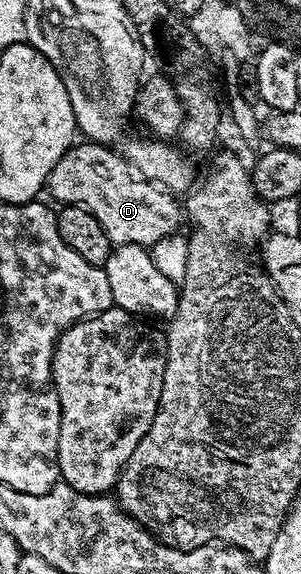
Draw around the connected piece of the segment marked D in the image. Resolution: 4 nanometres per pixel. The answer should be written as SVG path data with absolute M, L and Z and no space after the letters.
M84 140L83 145L80 143L72 144L71 148L65 151L65 155L61 155L61 159L57 159L57 163L53 167L53 171L47 176L45 186L46 192L51 192L50 200L52 202L59 201L63 205L82 205L84 209L88 209L93 215L93 219L97 219L97 223L101 223L101 227L105 229L105 235L109 235L112 246L125 244L135 244L149 247L153 243L157 243L157 239L165 239L170 233L176 232L179 226L179 213L181 217L181 205L177 202L176 194L170 189L164 189L155 181L145 181L138 175L127 173L115 173L121 166L118 156L111 154L112 150L106 145L100 145L94 141Z

